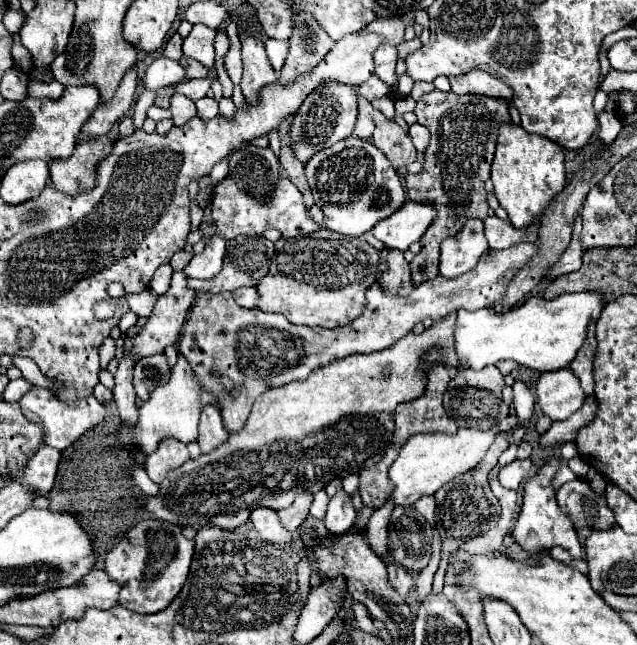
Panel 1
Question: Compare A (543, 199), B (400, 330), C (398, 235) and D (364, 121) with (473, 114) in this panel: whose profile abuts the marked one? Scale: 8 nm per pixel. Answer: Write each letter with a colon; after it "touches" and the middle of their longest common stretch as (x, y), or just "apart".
A: touches (495, 146)
B: touches (426, 280)
C: touches (427, 204)
D: apart

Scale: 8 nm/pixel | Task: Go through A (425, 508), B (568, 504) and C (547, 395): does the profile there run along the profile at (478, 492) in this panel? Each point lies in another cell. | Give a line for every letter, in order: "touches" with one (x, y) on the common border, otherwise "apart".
A: touches (434, 513)
B: apart
C: apart

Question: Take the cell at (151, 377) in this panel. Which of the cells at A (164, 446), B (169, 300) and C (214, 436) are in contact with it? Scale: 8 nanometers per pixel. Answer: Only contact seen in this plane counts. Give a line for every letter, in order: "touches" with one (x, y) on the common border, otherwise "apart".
A: apart
B: touches (150, 355)
C: apart

